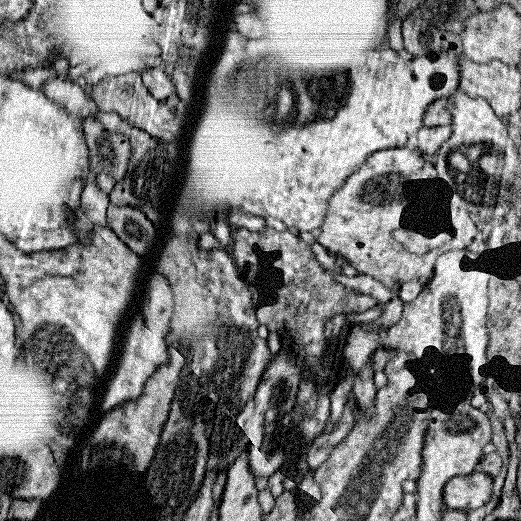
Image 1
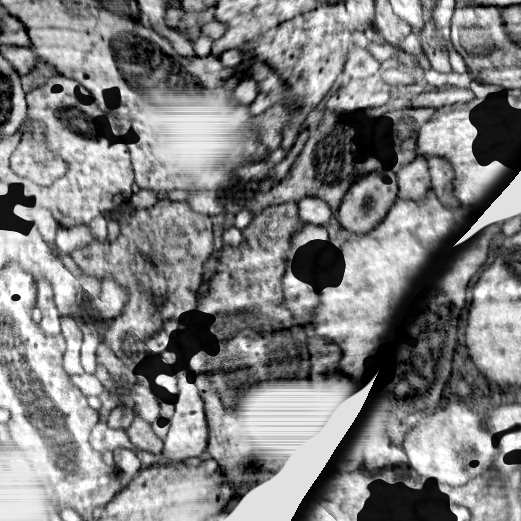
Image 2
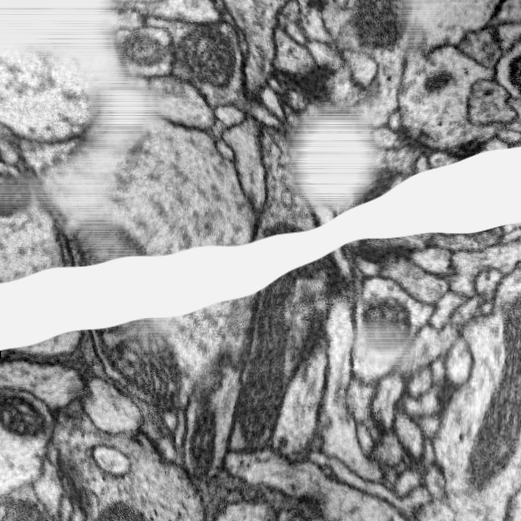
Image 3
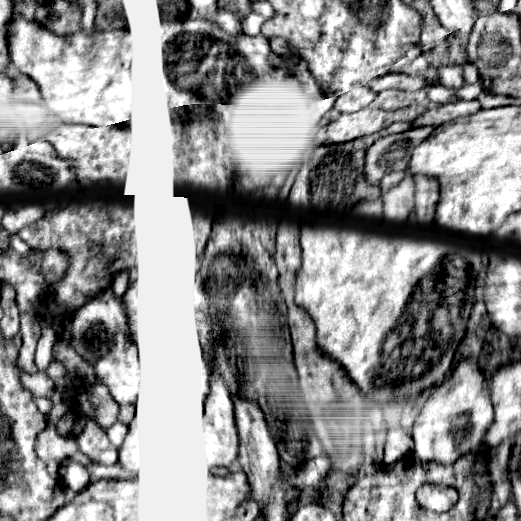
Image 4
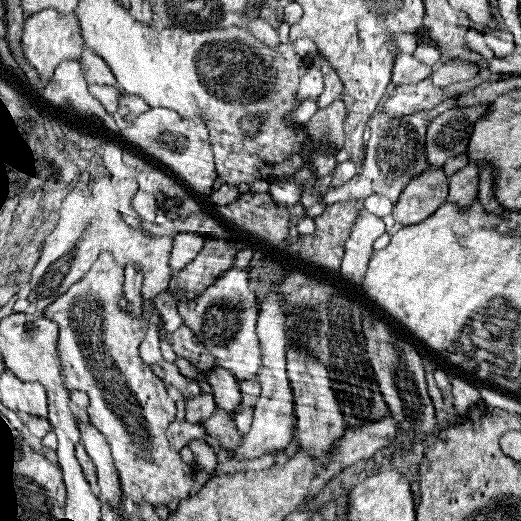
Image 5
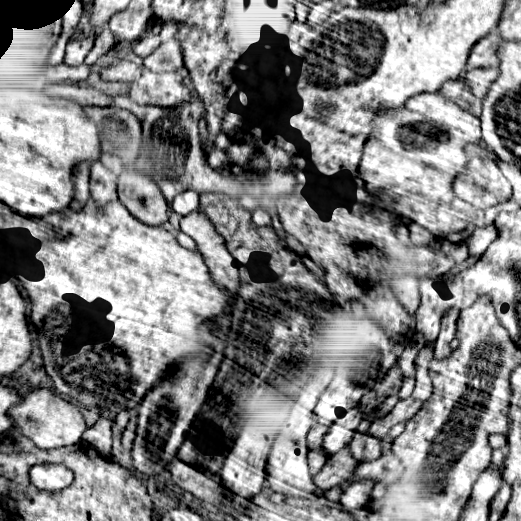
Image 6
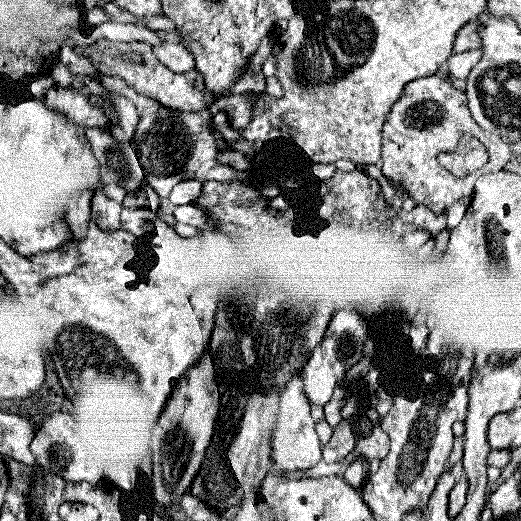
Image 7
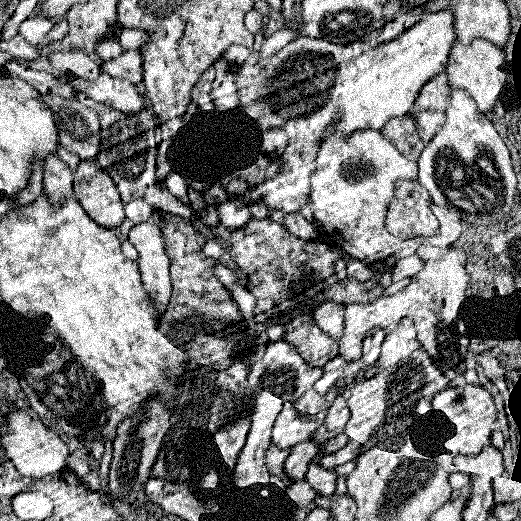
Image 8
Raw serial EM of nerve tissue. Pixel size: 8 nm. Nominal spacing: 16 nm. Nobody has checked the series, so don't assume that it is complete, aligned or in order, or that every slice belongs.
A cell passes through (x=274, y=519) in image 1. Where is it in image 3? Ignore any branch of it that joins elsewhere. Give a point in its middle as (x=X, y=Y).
(x=390, y=452)

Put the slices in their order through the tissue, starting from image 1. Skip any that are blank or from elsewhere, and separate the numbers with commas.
1, 7, 4, 2, 6, 5, 8, 3

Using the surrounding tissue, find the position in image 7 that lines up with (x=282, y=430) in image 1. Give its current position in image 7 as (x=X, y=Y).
(x=351, y=381)

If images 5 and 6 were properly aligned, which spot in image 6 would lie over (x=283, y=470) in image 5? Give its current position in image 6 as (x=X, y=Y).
(x=274, y=508)

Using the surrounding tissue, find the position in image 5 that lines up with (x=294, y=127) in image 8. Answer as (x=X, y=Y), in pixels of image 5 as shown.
(x=233, y=110)

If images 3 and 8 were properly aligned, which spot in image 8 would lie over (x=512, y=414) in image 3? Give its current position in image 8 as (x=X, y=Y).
(x=392, y=441)

